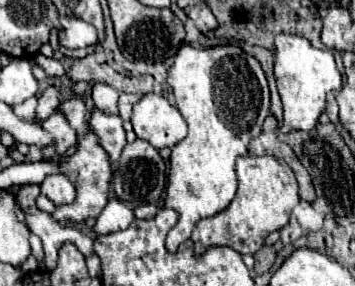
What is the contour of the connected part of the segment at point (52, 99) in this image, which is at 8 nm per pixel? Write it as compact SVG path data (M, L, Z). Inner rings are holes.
M50 86L42 92L42 96L38 98L38 106L36 106L36 120L44 122L48 120L48 116L58 108L60 100L58 100L58 88Z

